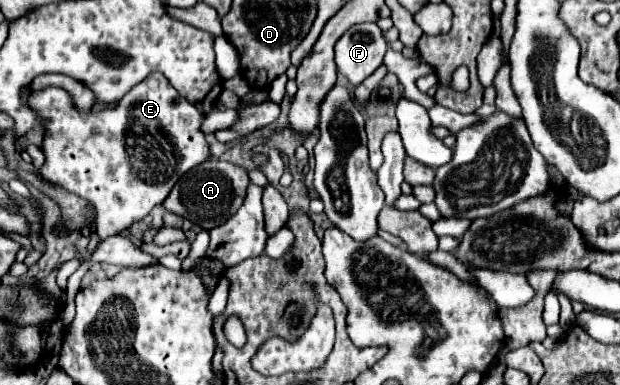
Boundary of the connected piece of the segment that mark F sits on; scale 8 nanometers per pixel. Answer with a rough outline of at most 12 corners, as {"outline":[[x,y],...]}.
{"outline":[[376,23],[352,25],[334,47],[356,87],[382,65],[388,43]]}

